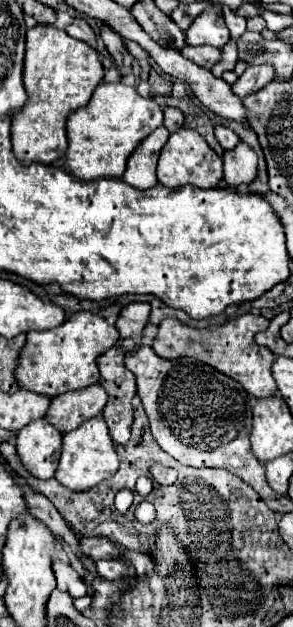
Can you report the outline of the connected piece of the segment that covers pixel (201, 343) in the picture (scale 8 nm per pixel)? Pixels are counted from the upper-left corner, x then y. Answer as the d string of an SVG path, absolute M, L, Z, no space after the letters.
M243 314L223 326L217 326L215 330L191 328L191 326L181 324L179 320L163 320L159 324L159 334L153 342L153 350L157 352L157 356L165 360L183 358L183 356L195 358L215 368L217 372L237 380L251 396L267 398L267 396L275 396L277 392L275 380L271 376L271 364L275 362L275 354L255 344L255 334L265 330L267 326L269 326L269 320L257 314Z

